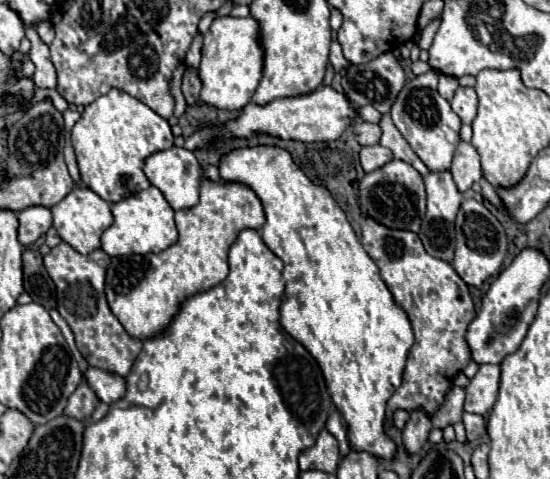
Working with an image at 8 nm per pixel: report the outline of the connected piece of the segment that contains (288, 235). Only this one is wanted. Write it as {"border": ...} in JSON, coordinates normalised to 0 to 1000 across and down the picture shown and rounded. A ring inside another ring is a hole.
{"border":[[[500,305],[435,309],[402,330],[398,359],[413,380],[449,384],[478,422],[485,451],[485,463],[475,476],[478,505],[518,551],[515,576],[522,601],[507,672],[515,689],[547,714],[576,752],[595,818],[609,852],[620,860],[638,939],[675,944],[689,960],[718,960],[722,931],[700,902],[700,852],[704,835],[729,802],[740,739],[751,722],[751,689],[736,647],[718,630],[711,605],[693,585],[689,559],[656,514],[605,409],[587,388],[573,388],[544,347],[533,342],[525,317]]]}

